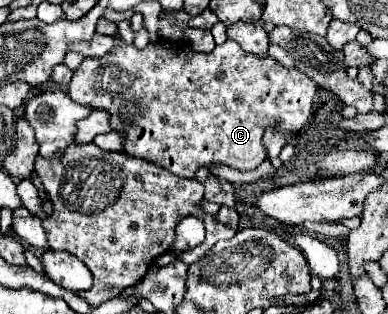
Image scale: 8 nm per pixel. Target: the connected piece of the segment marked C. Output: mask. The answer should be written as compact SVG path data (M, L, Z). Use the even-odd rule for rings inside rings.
M121 38L117 46L101 58L85 58L73 72L69 96L77 102L91 104L111 112L113 130L125 132L125 152L145 158L179 178L193 178L201 166L225 164L235 170L255 170L265 160L261 138L267 128L281 134L299 132L313 108L313 96L319 86L299 70L289 70L273 58L257 58L241 50L233 40L215 46L213 52L195 52L185 40L153 42L143 50L125 44Z

